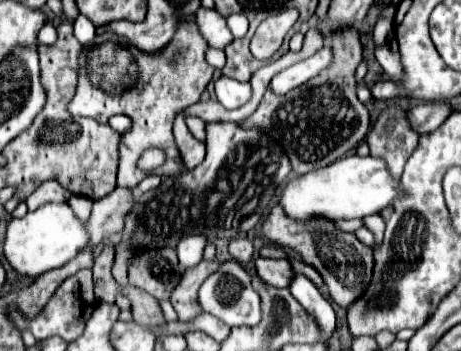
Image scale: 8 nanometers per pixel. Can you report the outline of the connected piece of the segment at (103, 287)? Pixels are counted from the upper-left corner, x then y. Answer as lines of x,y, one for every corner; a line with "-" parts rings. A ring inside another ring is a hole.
105,245
93,265
95,297
105,303
115,303
115,297
119,295
119,285
115,285
115,279
111,275
113,257
115,257
115,245

